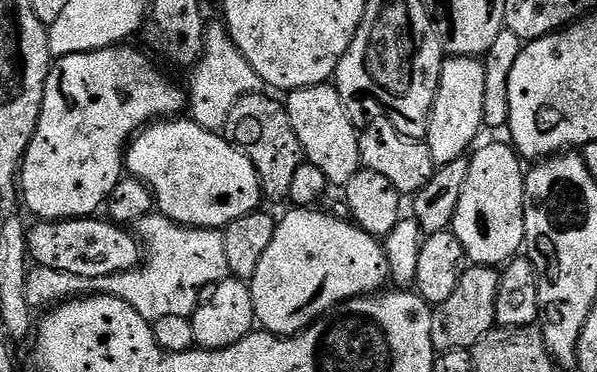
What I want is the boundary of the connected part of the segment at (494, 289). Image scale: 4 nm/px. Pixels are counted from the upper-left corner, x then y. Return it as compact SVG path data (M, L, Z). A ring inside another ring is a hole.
M473 264L466 267L459 278L459 286L447 302L433 308L431 318L431 342L434 353L440 354L447 350L472 349L489 332L493 331L497 319L495 318L495 298L499 294L500 271L487 264Z

